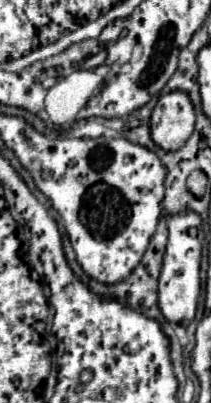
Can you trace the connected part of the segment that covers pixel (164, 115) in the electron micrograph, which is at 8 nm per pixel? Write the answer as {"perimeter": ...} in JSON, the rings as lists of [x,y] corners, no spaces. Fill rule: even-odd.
{"perimeter":[[[168,92],[160,96],[150,118],[152,140],[164,150],[180,148],[194,132],[194,106],[186,92]]]}

